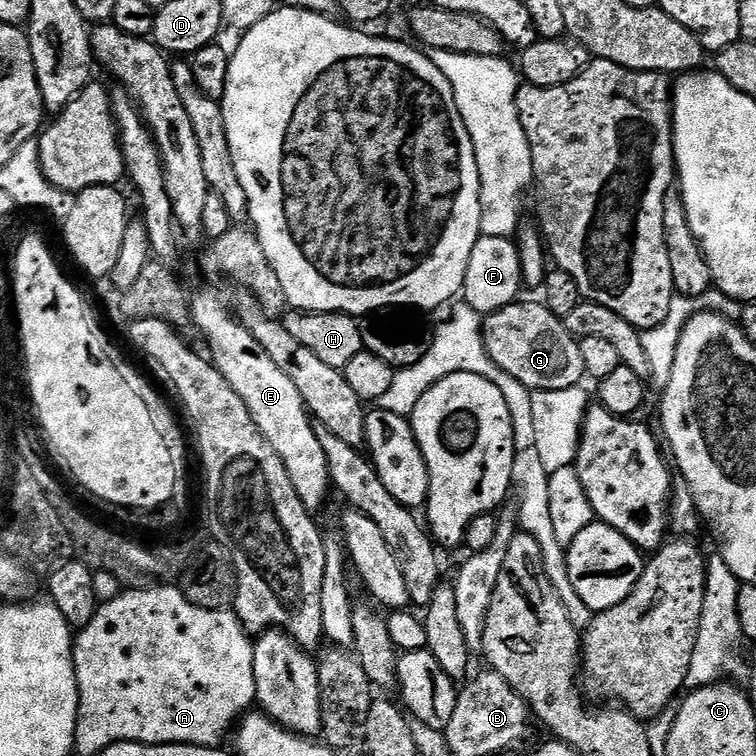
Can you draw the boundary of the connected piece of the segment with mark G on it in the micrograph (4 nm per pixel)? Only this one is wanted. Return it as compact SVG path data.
M513 302L496 312L489 312L483 317L484 322L484 345L494 358L496 365L510 378L518 378L522 386L526 386L532 392L553 392L554 390L566 390L574 388L585 379L584 367L582 366L582 350L577 337L566 330L563 319L554 314L542 302L536 304L520 304Z

